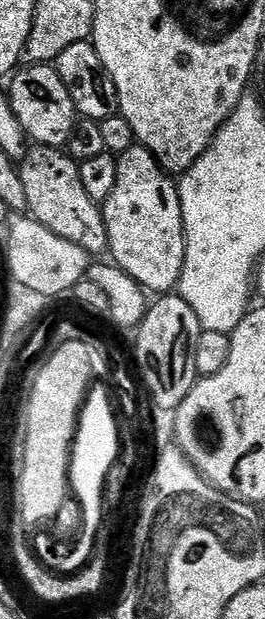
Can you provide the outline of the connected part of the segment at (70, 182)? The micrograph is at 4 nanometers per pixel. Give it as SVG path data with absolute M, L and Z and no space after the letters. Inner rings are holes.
M35 145L24 154L17 170L21 177L21 185L25 187L26 210L32 219L51 230L57 237L75 242L81 249L85 249L91 257L102 256L99 254L104 254L107 251L107 230L100 204L93 202L89 193L85 193L85 185L81 185L79 164L70 155L54 147Z

